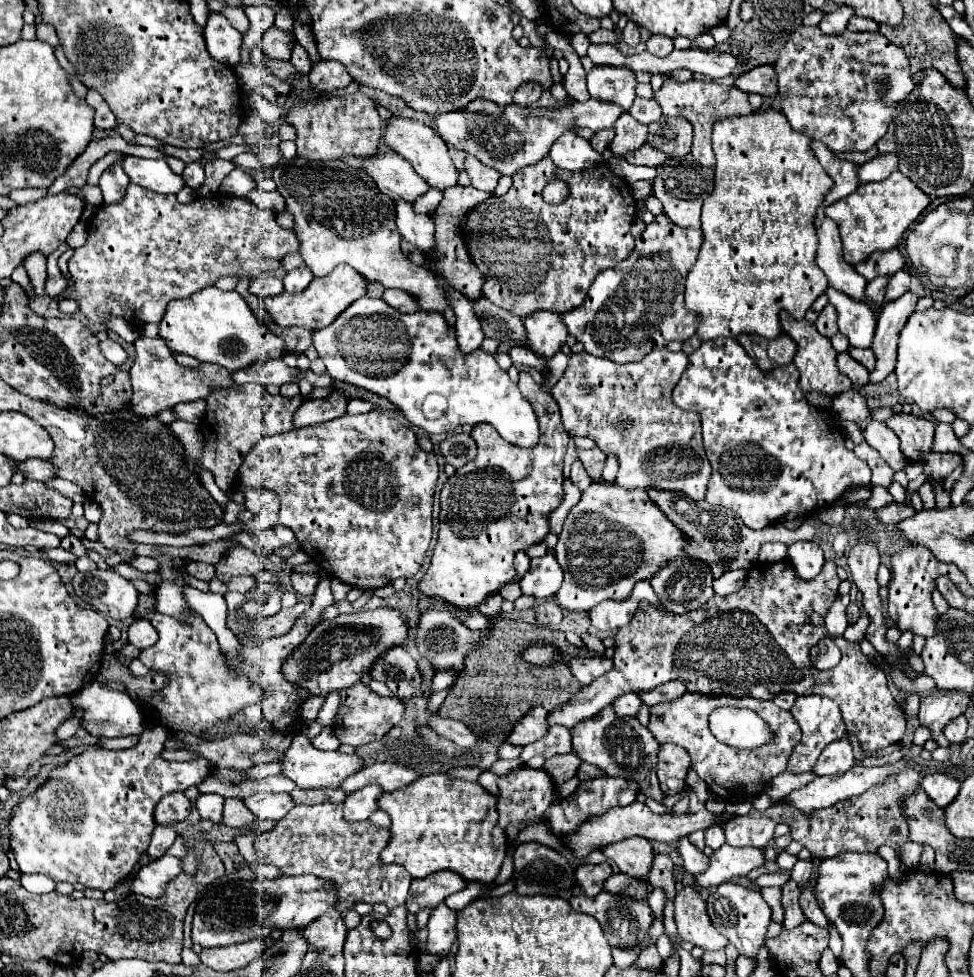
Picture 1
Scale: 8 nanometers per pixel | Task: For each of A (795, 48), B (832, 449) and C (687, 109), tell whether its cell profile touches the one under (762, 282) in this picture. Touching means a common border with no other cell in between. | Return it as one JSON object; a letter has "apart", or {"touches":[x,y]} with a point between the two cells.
{"A":{"touches":[792,126]},"B":{"touches":[720,336]},"C":{"touches":[712,130]}}

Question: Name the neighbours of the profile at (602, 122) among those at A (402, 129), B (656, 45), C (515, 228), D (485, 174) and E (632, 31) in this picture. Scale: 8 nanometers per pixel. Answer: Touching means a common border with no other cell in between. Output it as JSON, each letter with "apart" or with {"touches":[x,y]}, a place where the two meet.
{"A":{"touches":[440,135]},"B":"apart","C":{"touches":[529,165]},"D":{"touches":[484,163]},"E":"apart"}

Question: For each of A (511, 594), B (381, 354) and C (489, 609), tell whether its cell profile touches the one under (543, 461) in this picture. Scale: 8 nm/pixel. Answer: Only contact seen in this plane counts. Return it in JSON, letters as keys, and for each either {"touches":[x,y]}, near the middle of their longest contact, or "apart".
{"A":{"touches":[506,583]},"B":{"touches":[509,441]},"C":{"touches":[486,597]}}

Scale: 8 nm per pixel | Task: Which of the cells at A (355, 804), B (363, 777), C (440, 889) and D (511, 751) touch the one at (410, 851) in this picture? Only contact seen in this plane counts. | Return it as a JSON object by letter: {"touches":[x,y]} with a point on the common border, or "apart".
{"A":{"touches":[378,800]},"B":{"touches":[402,787]},"C":{"touches":[443,870]},"D":"apart"}

